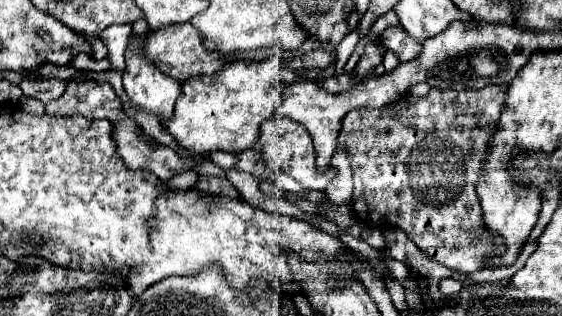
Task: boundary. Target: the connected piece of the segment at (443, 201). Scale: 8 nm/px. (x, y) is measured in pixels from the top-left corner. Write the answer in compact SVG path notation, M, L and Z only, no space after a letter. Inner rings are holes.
M491 84L481 90L465 90L465 92L449 92L449 90L443 92L431 88L427 96L403 94L399 102L393 102L379 110L367 108L351 110L341 120L337 148L345 150L351 160L353 180L359 192L353 194L357 210L363 212L365 206L365 214L377 216L377 224L401 228L417 244L421 252L457 272L469 274L481 270L495 258L503 256L505 238L493 236L485 228L475 188L483 170L487 148L491 148L491 138L495 134L499 116L507 108L505 96L507 96L505 84L501 86ZM477 224L483 240L479 244L473 244Z

